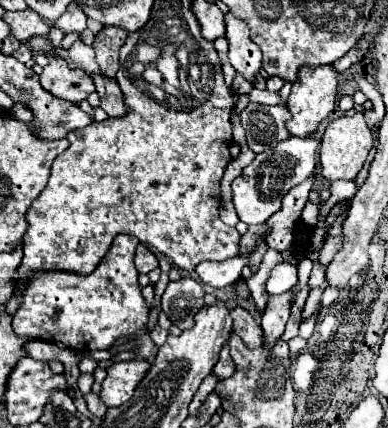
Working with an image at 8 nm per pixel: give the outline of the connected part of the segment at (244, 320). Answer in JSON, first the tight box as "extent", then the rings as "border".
{"extent":[231,307,263,347],"border":[[[235,307],[231,311],[231,317],[235,335],[239,335],[247,347],[259,347],[263,343],[263,329],[249,311],[245,311],[243,307]]]}

